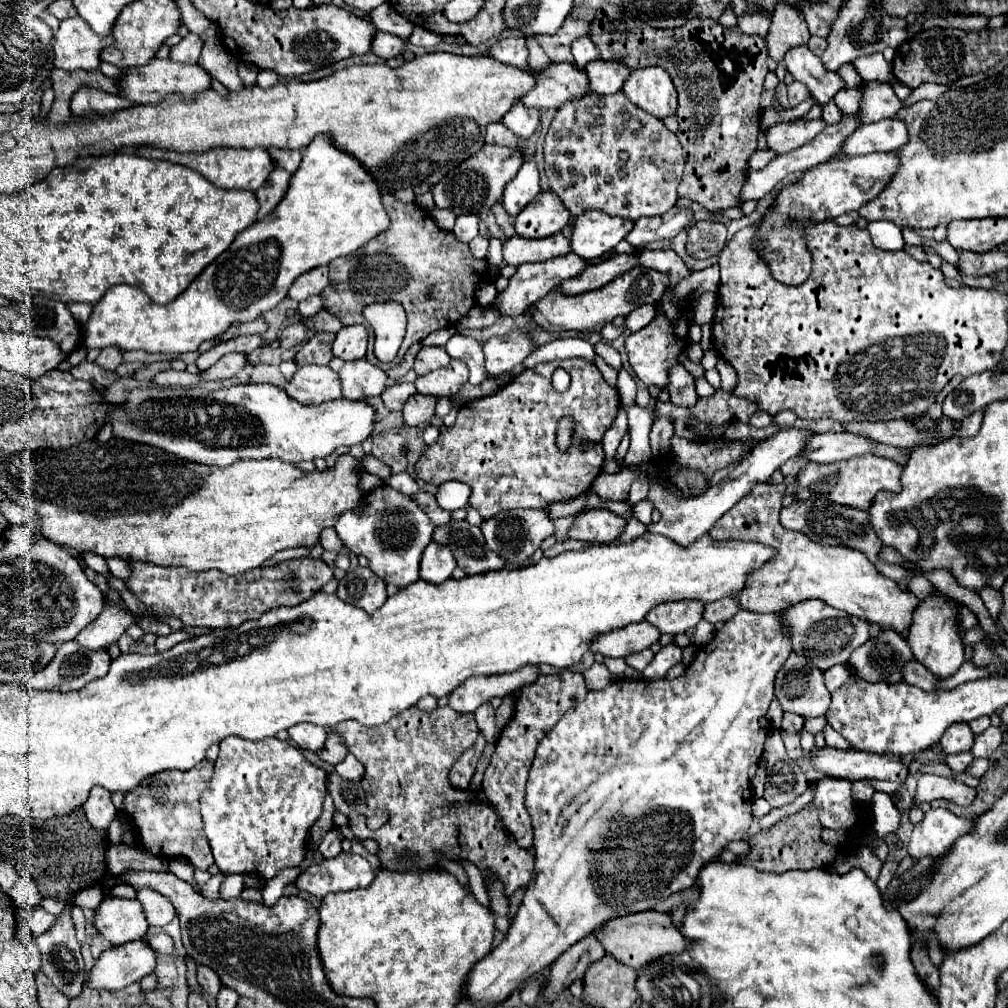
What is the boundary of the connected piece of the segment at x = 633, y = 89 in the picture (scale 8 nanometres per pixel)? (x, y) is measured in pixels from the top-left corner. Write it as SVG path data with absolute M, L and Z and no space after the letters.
M646 67L632 71L622 91L630 97L634 105L656 115L658 119L676 113L678 95L670 75L662 67Z

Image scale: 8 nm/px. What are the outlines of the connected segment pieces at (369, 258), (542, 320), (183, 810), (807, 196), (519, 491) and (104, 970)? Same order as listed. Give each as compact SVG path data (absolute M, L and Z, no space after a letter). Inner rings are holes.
M386 193L382 195L382 205L390 217L390 227L352 255L334 259L328 265L330 283L322 291L322 301L324 309L336 315L344 325L365 325L372 345L374 331L360 311L370 303L384 301L384 297L404 305L408 327L398 357L392 363L380 363L374 357L374 346L370 345L366 352L366 360L387 371L388 367L402 361L412 343L422 341L432 331L456 325L474 307L474 291L486 275L486 261L474 259L466 243L460 243L452 231L440 229L430 213L416 203L402 203L392 193ZM428 289L432 291L430 297L426 297Z
M634 267L632 271L616 277L612 283L596 289L596 291L586 291L580 295L564 295L560 289L552 289L544 299L540 299L538 303L532 305L530 315L534 319L534 323L548 331L548 333L556 333L556 331L600 331L606 323L610 323L614 317L618 315L628 315L634 309L650 303L656 305L664 291L668 291L670 279L668 275L648 269L648 267Z
M206 759L192 771L162 771L152 775L152 779L144 779L136 791L124 797L124 813L132 817L132 825L138 827L146 851L166 857L186 857L198 869L208 869L214 863L198 807L200 793L212 777L212 771L214 765Z
M868 153L848 159L834 157L808 169L798 181L784 185L774 203L764 213L754 237L756 253L770 267L772 277L786 285L800 285L804 279L808 279L812 269L812 255L804 243L804 231L790 229L790 219L796 219L800 225L806 221L822 223L836 219L842 213L856 211L864 203L878 197L878 193L888 185L896 167L898 159L894 153Z
M584 359L538 363L532 369L524 369L520 375L516 375L508 385L504 385L496 393L466 401L456 415L456 423L452 427L442 429L440 437L424 449L414 469L418 479L436 487L440 487L446 481L462 481L470 485L472 493L468 503L474 509L478 509L478 513L484 519L490 519L504 509L518 509L518 507L548 509L552 503L574 499L576 495L592 487L604 463L602 437L610 429L618 407L620 407L618 391L604 381L602 373L594 363L588 363ZM558 367L566 369L572 377L570 389L564 393L552 389L552 373ZM564 415L572 415L576 419L576 441L572 443L572 451L556 451L556 443L554 443L556 423ZM584 441L592 445L588 449L582 449Z
M144 939L110 947L100 955L100 959L96 959L94 969L90 971L90 987L98 991L118 991L154 973L154 967L154 949Z

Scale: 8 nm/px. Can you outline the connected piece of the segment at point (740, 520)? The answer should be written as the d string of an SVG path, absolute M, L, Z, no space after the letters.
M784 483L756 485L710 531L716 539L760 541L778 551L772 563L766 563L760 571L752 573L748 587L738 597L740 607L754 613L778 613L800 601L820 599L834 609L864 619L866 623L876 623L882 631L890 629L900 635L906 633L920 599L910 591L902 591L896 581L880 575L876 567L868 563L866 555L860 555L860 551L854 551L852 547L820 545L798 531L784 529L778 523L784 489Z

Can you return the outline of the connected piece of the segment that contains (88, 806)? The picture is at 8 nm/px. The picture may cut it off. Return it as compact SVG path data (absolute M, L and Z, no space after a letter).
M94 787L90 791L88 801L84 803L84 811L86 811L86 819L94 829L108 829L110 823L116 819L118 811L110 799L110 791L104 791L102 787Z

